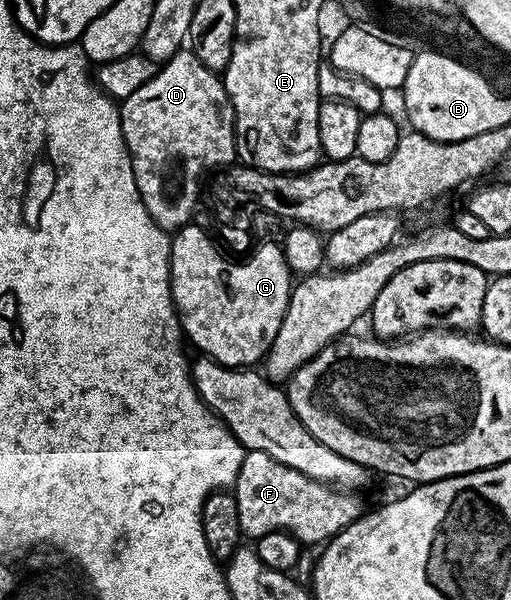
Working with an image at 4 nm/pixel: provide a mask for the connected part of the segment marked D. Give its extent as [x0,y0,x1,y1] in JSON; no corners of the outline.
[120,51,237,229]

